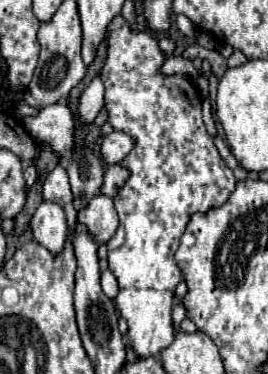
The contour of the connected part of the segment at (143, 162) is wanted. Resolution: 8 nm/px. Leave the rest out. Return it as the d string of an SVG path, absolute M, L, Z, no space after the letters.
M117 16L109 26L109 50L105 66L99 78L105 84L105 108L109 112L109 124L115 130L127 132L135 138L135 148L121 162L131 170L129 180L117 192L115 208L119 212L119 228L115 236L107 242L109 248L109 270L119 282L119 294L115 304L119 314L127 320L129 332L127 340L139 358L157 356L175 338L175 328L171 322L171 302L175 296L175 286L183 280L179 266L175 264L175 250L179 238L193 212L205 212L211 206L221 206L229 194L235 190L235 176L231 168L219 156L213 138L207 134L201 120L201 98L197 86L185 76L161 76L159 68L163 64L163 54L157 40L149 32L131 32L129 24Z

